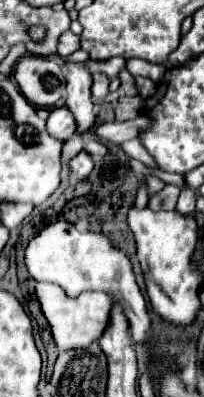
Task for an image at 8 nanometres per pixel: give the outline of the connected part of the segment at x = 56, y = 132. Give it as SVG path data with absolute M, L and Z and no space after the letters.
M54 108L46 120L46 130L52 138L66 142L72 138L74 134L74 126L76 122L72 120L72 114L66 108Z

